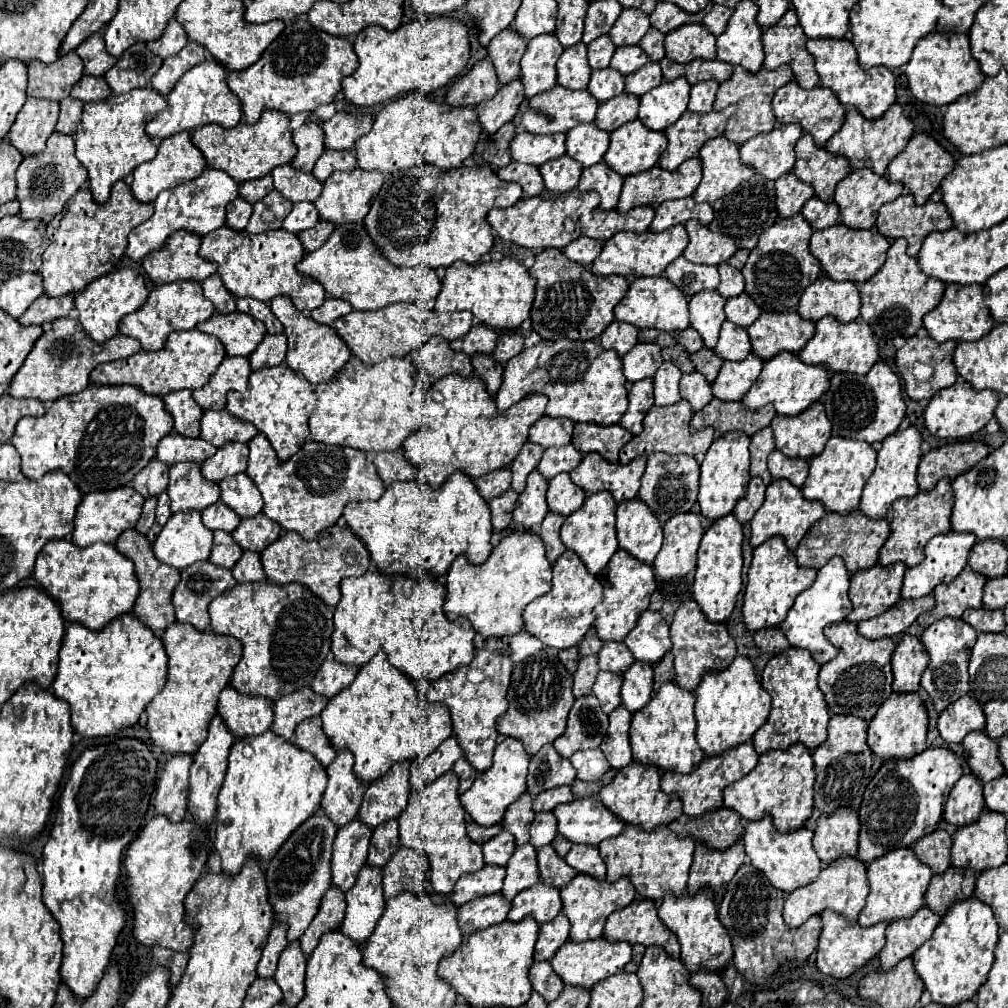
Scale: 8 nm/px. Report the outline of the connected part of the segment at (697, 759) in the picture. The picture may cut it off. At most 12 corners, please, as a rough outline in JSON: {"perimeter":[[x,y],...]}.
{"perimeter":[[663,683],[631,721],[633,761],[691,773],[695,697]]}

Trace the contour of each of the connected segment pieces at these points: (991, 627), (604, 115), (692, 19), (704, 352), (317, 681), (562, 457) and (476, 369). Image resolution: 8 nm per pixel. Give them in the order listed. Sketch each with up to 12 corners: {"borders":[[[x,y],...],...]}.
{"borders":[[[967,609],[961,619],[977,633],[1003,633],[1001,609]],[[621,93],[597,109],[607,133],[637,119],[639,97]],[[657,3],[651,27],[669,33],[685,23],[701,23],[673,3]],[[709,349],[691,355],[695,369],[711,383],[723,361]],[[327,659],[311,689],[331,699],[349,687],[355,667]],[[575,447],[545,449],[537,471],[547,481],[573,471],[583,453]],[[473,355],[473,375],[495,397],[501,387],[503,365],[491,357]]]}

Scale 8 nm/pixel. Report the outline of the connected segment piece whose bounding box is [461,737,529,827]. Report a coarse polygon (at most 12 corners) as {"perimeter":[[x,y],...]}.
{"perimeter":[[517,739],[495,747],[461,805],[481,827],[503,821],[525,793],[529,755]]}

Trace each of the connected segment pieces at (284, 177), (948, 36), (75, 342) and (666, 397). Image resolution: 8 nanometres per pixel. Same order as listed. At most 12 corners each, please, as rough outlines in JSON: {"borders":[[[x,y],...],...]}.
{"borders":[[[289,163],[275,167],[275,189],[291,203],[313,203],[323,185]],[[929,33],[903,65],[913,97],[949,105],[985,79],[965,33]],[[77,319],[51,321],[7,395],[57,401],[141,343],[95,343]],[[663,363],[653,377],[655,405],[681,401],[682,373]]]}

